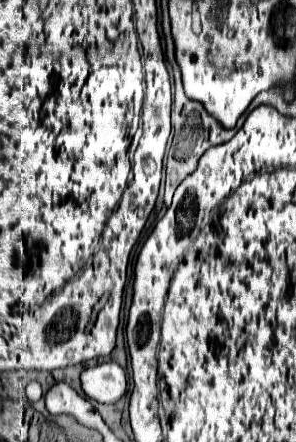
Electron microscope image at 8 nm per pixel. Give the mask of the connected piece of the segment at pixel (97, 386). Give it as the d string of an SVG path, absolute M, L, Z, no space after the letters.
M107 361L83 369L81 389L87 399L97 403L117 403L127 391L127 377L123 367L119 367L115 361Z

